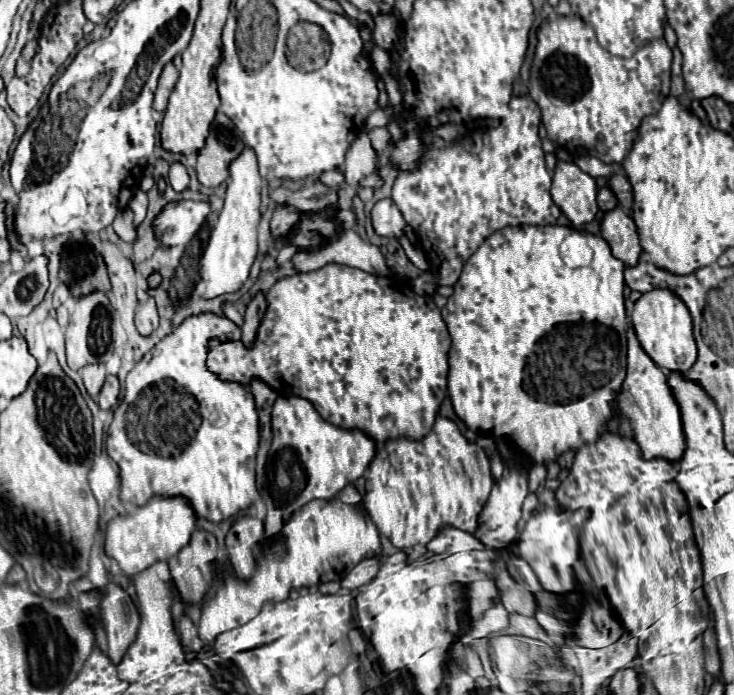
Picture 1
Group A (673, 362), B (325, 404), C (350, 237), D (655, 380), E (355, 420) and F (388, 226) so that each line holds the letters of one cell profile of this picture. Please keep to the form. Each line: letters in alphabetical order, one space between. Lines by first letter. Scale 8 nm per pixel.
A
B E
C
D
F

